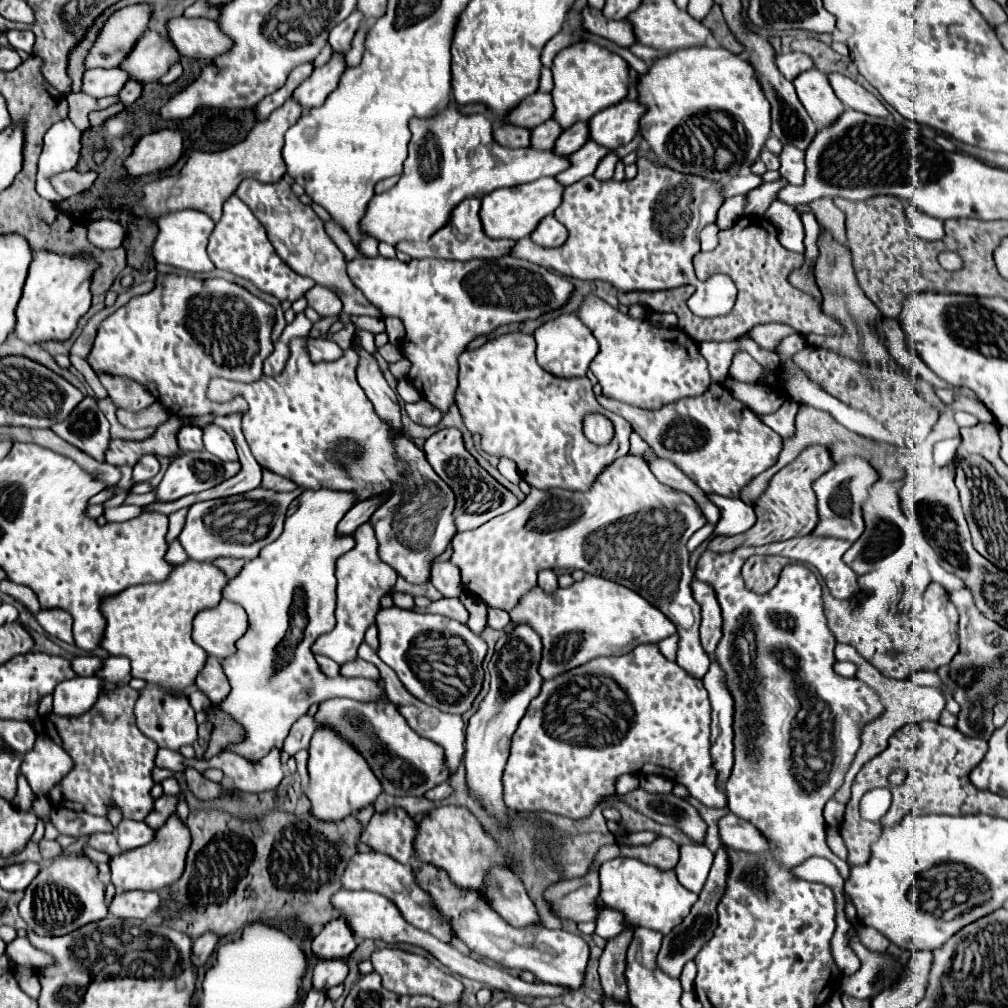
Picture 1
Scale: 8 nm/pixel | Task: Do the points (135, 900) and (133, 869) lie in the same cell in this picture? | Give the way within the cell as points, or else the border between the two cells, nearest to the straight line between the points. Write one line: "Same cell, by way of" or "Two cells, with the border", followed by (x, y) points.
Two cells, with the border (117, 894), (119, 894), (119, 892), (130, 891), (153, 891), (162, 893)

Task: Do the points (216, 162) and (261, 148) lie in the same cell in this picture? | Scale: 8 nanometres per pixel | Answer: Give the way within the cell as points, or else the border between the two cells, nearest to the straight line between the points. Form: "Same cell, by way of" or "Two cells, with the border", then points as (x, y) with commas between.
Same cell, by way of (224, 159)

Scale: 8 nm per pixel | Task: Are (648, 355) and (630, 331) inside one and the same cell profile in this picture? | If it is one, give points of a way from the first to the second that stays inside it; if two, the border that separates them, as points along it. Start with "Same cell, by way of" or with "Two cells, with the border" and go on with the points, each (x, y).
Same cell, by way of (635, 346)

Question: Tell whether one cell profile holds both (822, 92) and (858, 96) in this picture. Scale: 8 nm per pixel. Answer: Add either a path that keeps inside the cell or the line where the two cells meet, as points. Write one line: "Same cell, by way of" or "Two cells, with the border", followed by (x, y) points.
Two cells, with the border (828, 76), (830, 85), (832, 86), (834, 93), (836, 93), (838, 99), (840, 99), (840, 101), (845, 105), (845, 108)

